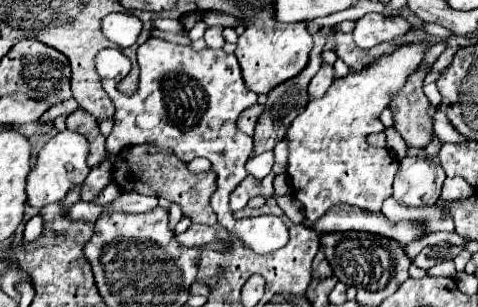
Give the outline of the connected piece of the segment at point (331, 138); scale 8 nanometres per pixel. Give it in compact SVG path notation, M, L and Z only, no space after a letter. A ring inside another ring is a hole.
M430 39L406 43L388 55L378 57L366 69L334 79L322 99L310 101L288 127L290 157L288 177L296 199L302 203L308 221L316 221L332 205L354 205L366 211L380 211L384 199L392 195L392 179L398 159L388 149L366 143L368 133L384 131L380 113L406 85L428 51L436 43Z

